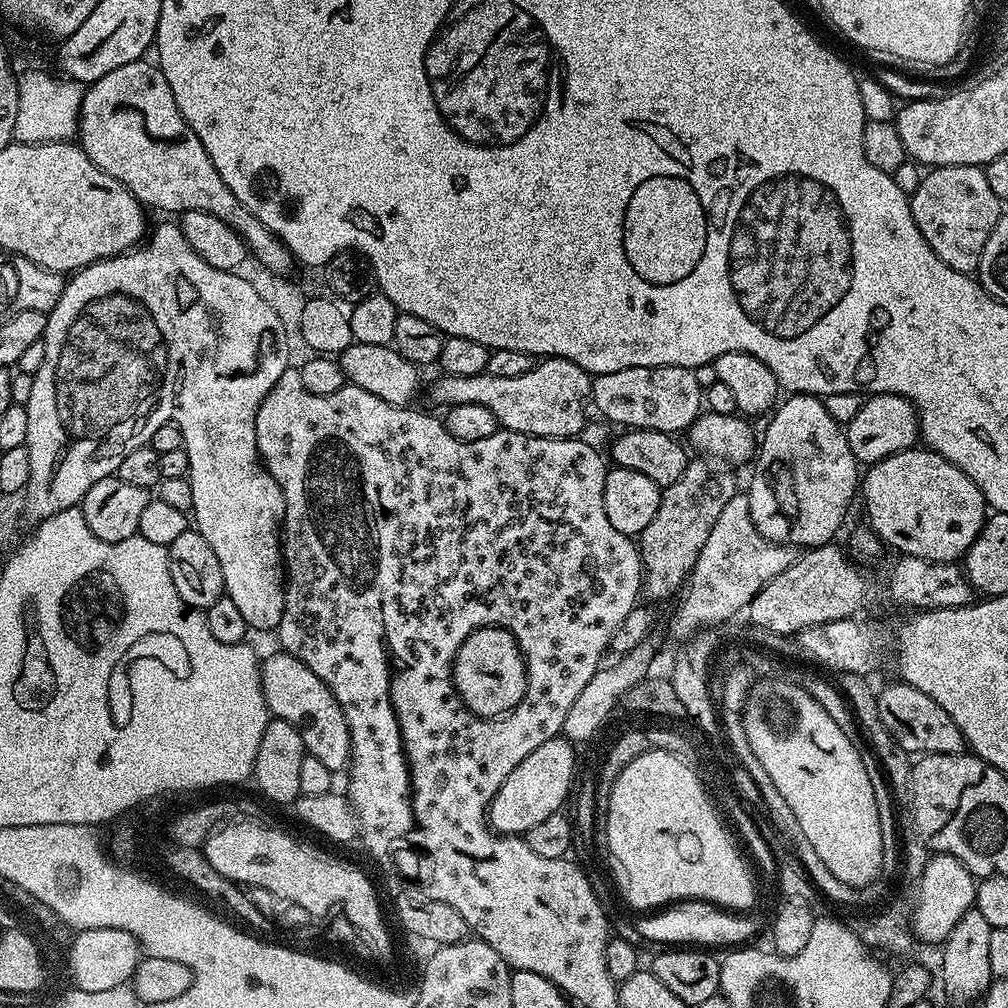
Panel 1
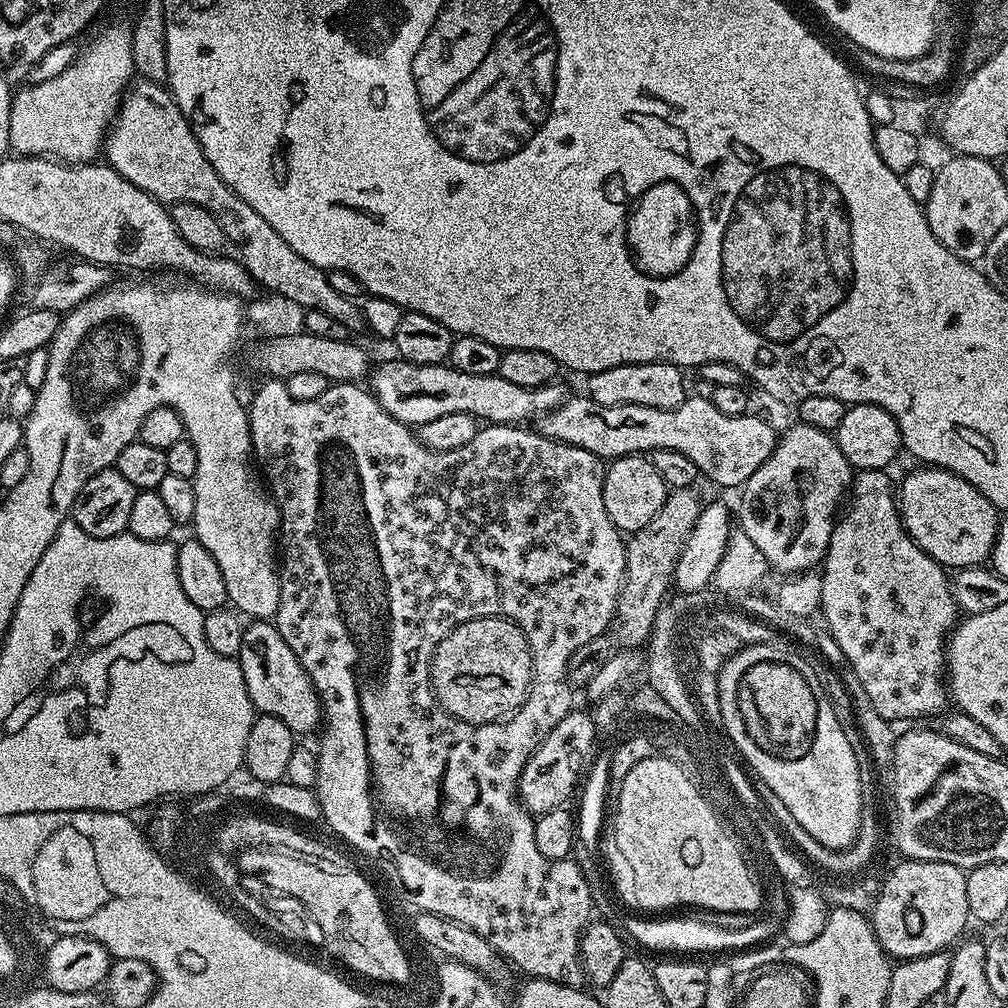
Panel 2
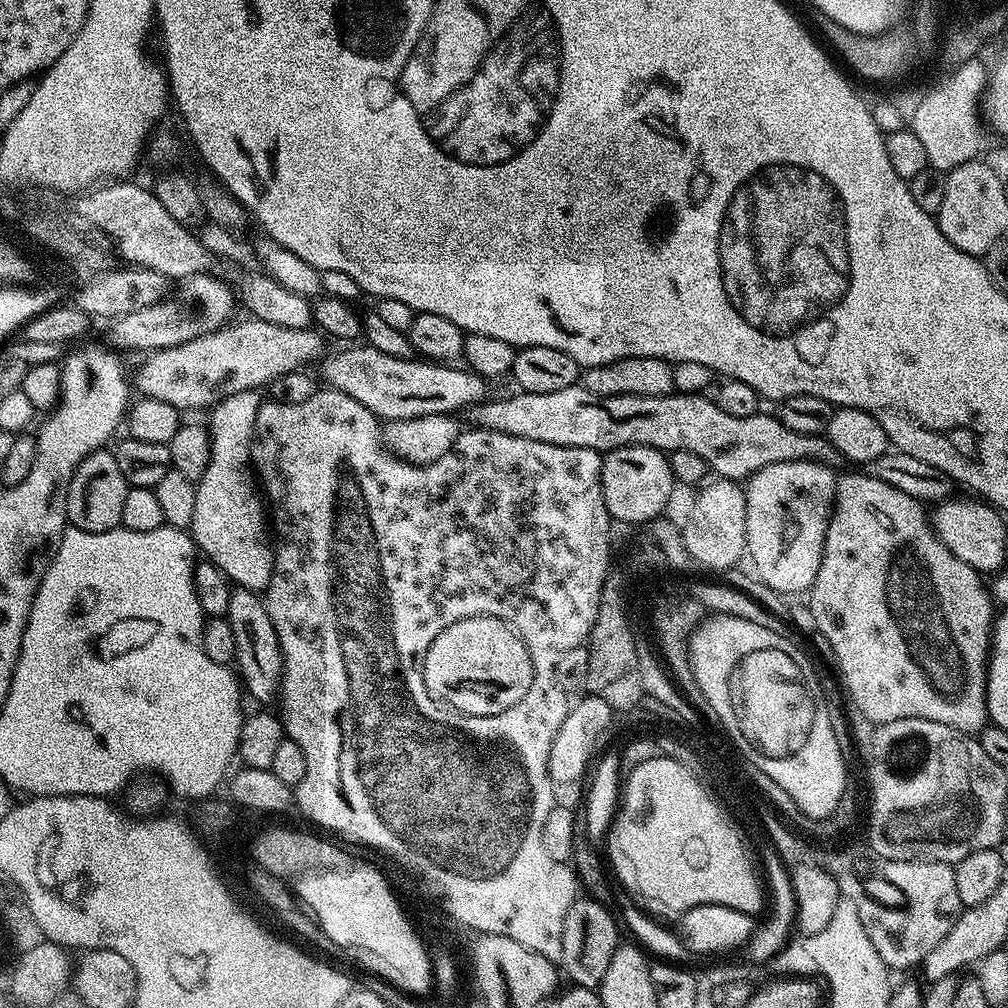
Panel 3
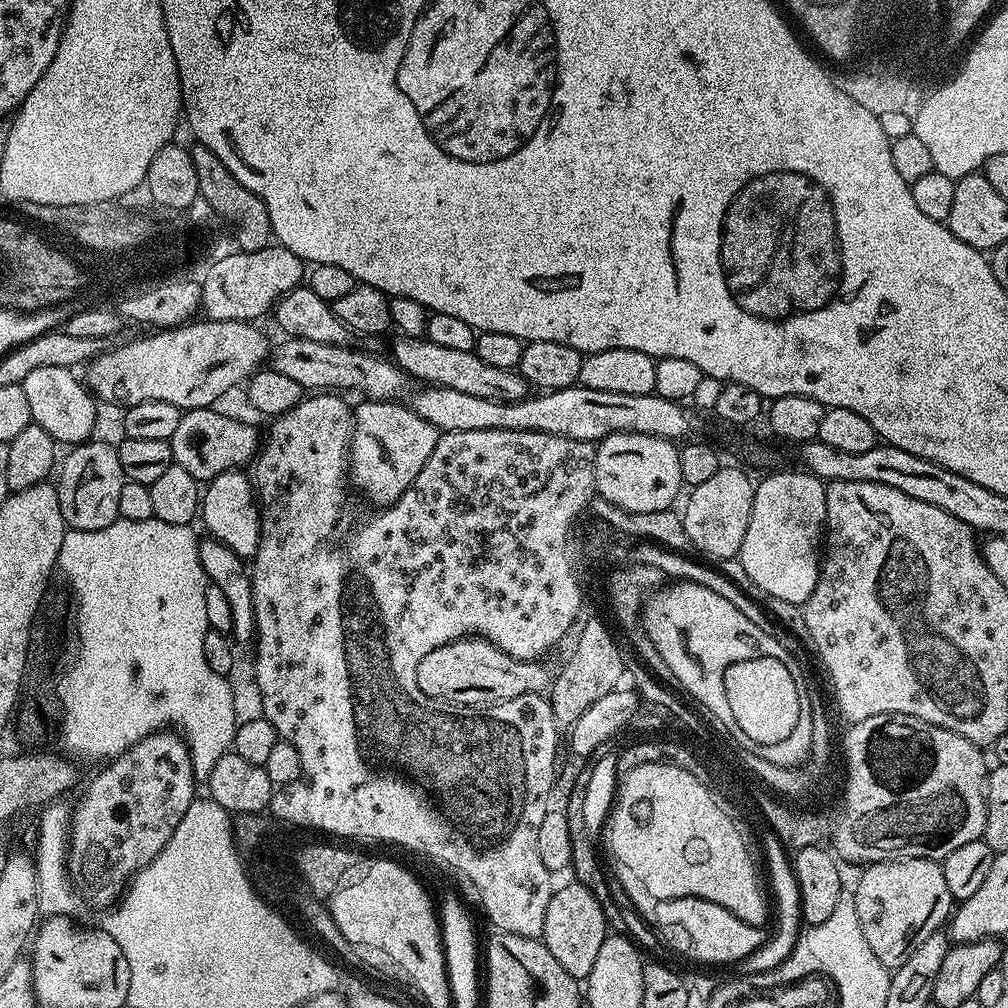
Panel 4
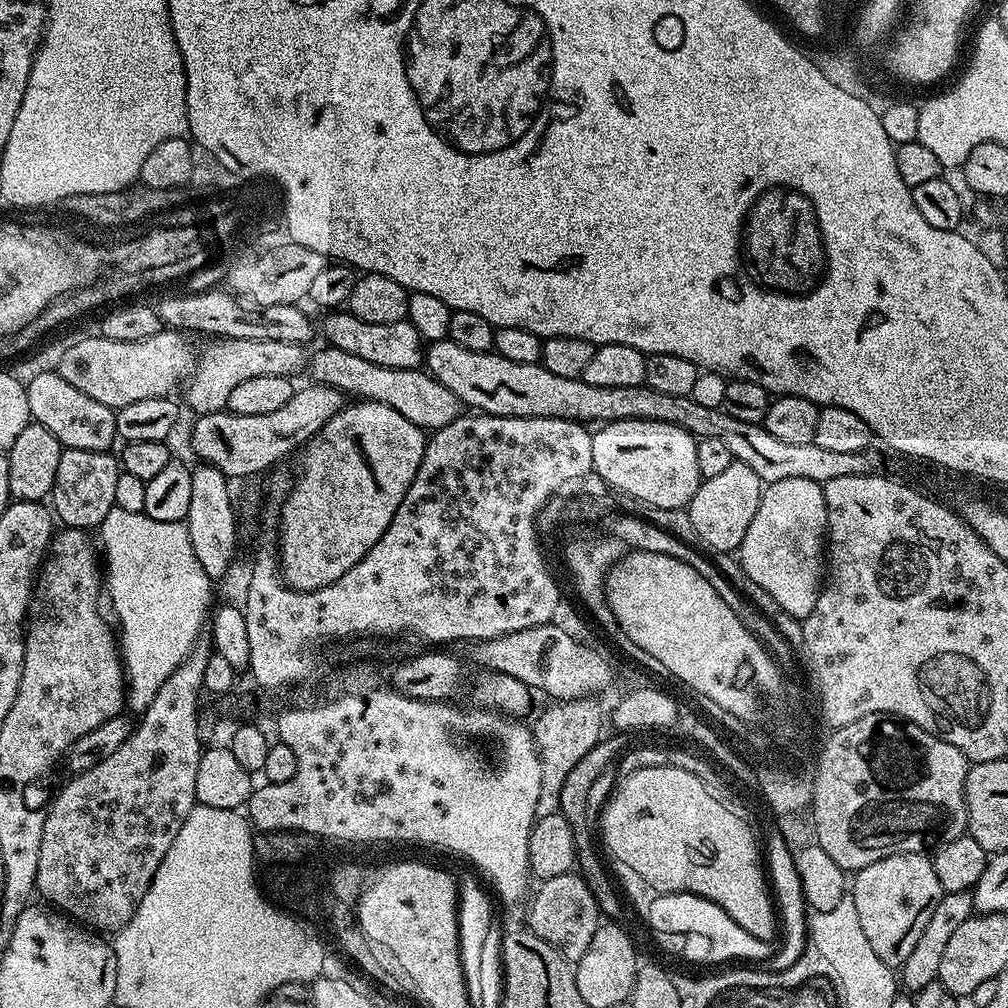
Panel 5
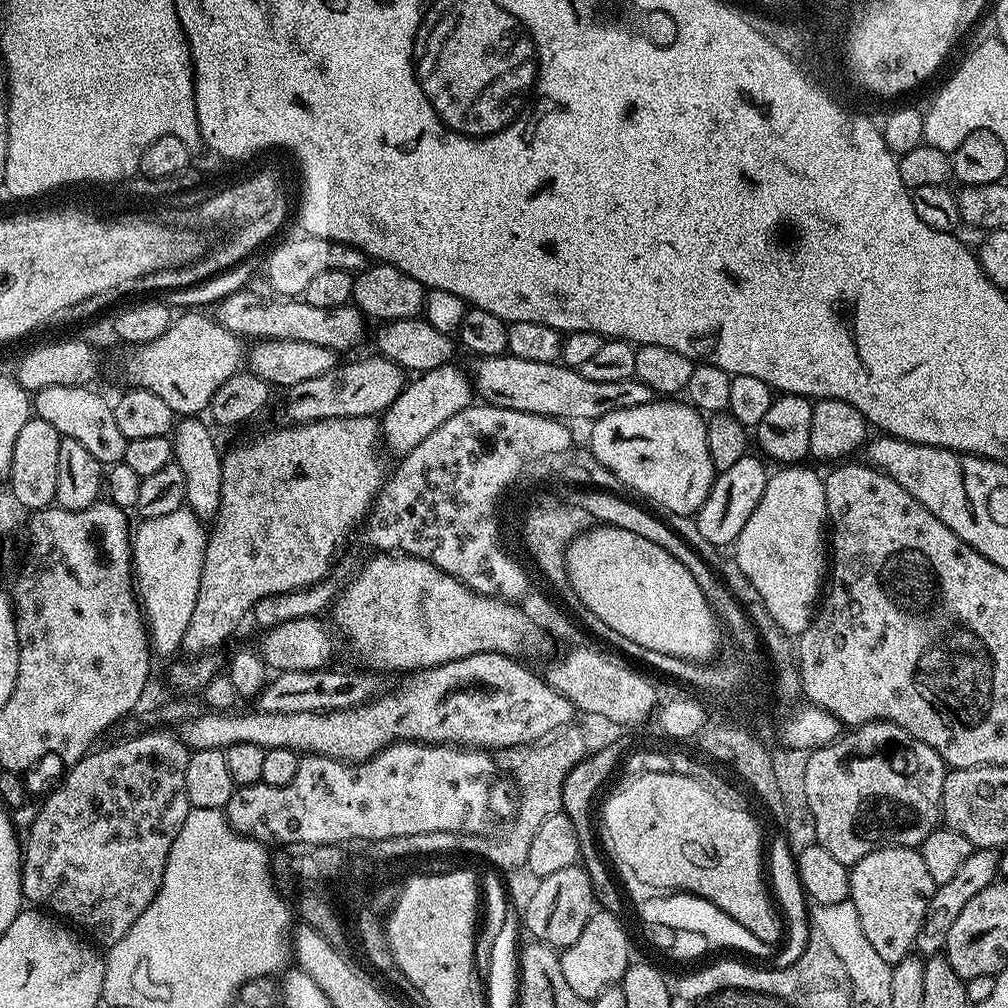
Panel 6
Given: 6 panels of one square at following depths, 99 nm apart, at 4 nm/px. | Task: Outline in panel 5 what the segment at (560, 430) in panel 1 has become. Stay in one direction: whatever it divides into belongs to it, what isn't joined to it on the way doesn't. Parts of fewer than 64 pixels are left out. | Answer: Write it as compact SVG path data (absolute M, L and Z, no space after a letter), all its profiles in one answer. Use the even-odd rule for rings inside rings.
M216 338L197 359L196 369L192 371L183 385L183 403L193 408L193 413L223 412L227 409L230 390L238 386L238 382L246 382L250 378L259 378L262 374L287 376L296 378L300 371L305 371L310 356L305 345L294 342L274 342L274 338Z

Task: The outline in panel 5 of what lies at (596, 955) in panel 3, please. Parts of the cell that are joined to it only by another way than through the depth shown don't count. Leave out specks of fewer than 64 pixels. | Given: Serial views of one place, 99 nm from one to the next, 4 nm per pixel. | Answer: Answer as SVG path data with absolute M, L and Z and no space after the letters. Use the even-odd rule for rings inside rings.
M569 874L543 881L539 887L536 897L534 897L535 892L531 897L531 900L533 899L532 909L528 912L527 927L534 934L538 934L538 938L542 938L547 944L554 946L554 950L558 950L558 954L562 954L565 960L569 962L580 960L582 954L586 954L586 946L590 946L590 938L594 938L594 930L598 930L598 926L602 922L600 907L594 902L594 894L590 894L588 883L579 874Z

